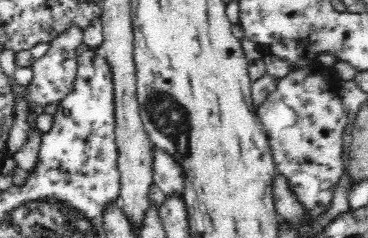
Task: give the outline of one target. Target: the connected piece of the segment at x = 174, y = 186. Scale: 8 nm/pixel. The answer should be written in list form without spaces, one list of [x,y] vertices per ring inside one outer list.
[[[154,148],[153,182],[168,196],[182,196],[185,175],[182,166],[164,150]]]

